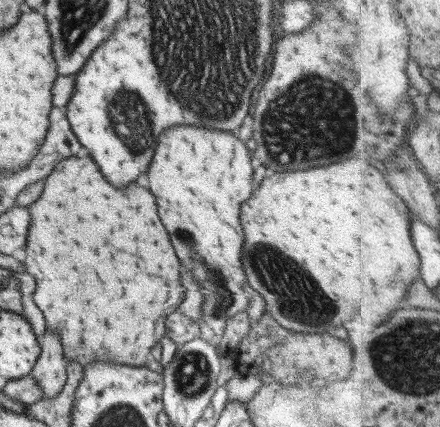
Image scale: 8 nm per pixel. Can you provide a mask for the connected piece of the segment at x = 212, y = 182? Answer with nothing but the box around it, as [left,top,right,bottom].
[146,127,252,339]

